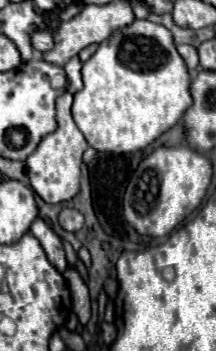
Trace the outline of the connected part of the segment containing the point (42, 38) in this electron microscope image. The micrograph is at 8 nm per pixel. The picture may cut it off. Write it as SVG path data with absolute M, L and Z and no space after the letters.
M36 31L32 35L32 47L36 51L40 51L40 53L48 53L54 47L54 39L52 39L52 35L48 31Z

